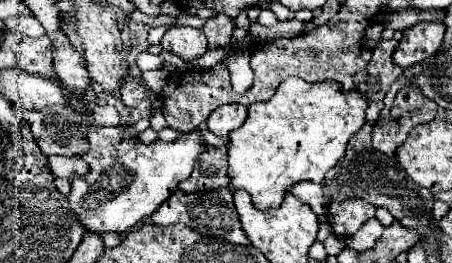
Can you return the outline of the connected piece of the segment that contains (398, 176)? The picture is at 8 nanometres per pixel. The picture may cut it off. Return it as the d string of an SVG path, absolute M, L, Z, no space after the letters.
M365 123L349 139L345 157L339 159L339 163L325 175L329 189L331 189L331 197L335 201L343 201L343 199L351 199L351 197L365 199L367 203L371 203L375 207L389 209L393 213L393 217L397 217L403 225L417 229L419 237L427 235L427 231L433 227L431 225L433 195L427 189L415 185L407 177L407 173L399 167L395 157L387 157L371 147L371 131L373 131L373 125Z

